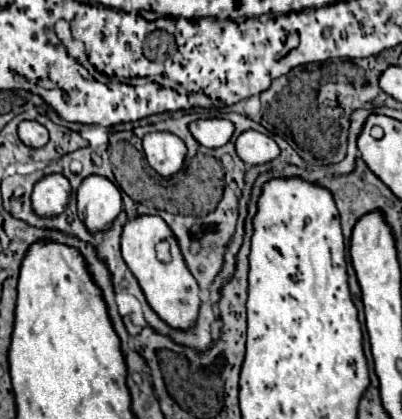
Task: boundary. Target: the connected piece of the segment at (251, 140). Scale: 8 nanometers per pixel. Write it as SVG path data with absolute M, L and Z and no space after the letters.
M248 130L238 136L236 152L250 166L268 164L280 156L280 148L270 136L254 132L254 130Z

